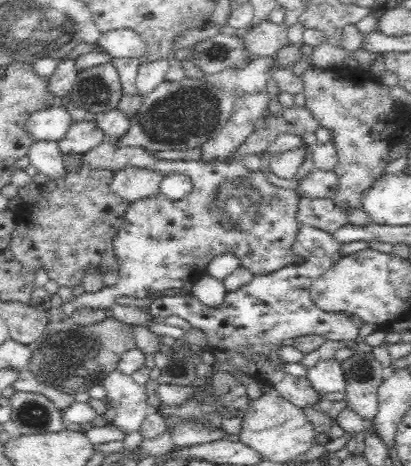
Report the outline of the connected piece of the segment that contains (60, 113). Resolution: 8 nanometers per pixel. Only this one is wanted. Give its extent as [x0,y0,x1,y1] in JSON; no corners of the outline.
[27,104,74,142]

